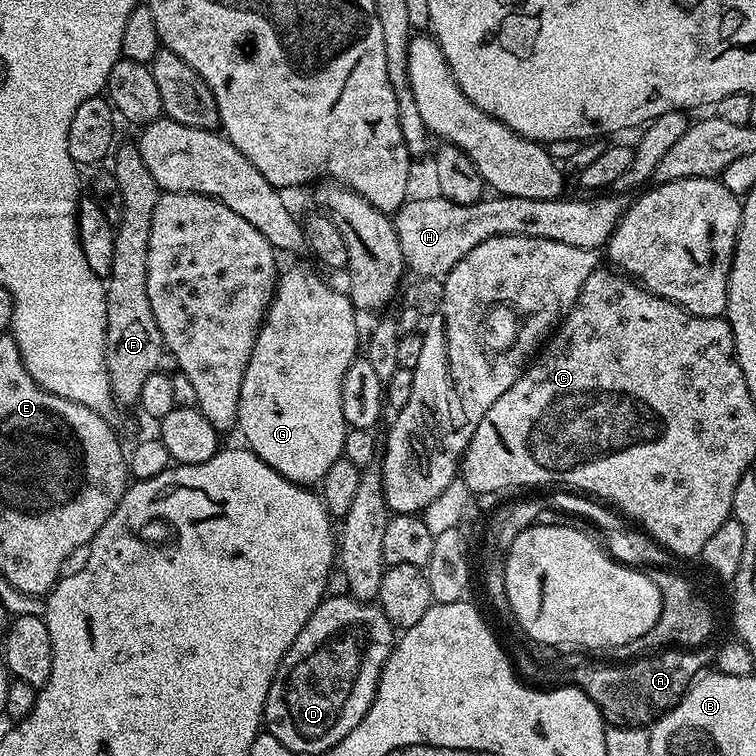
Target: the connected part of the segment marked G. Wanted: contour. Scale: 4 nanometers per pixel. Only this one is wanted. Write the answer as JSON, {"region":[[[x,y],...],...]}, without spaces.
{"region":[[[296,264],[285,272],[283,269],[242,378],[238,432],[244,435],[243,443],[262,458],[266,466],[278,470],[282,478],[295,484],[319,485],[326,470],[330,470],[330,466],[334,466],[334,462],[344,454],[344,439],[349,425],[344,423],[342,382],[346,378],[346,370],[350,370],[353,360],[357,359],[356,347],[361,347],[362,336],[360,340],[360,332],[356,329],[357,309],[341,289],[340,292],[304,264]]]}

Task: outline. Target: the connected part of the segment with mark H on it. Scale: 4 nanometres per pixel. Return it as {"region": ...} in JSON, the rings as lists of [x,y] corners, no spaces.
{"region":[[[492,194],[480,199],[477,204],[455,204],[445,196],[431,195],[421,200],[405,200],[394,216],[407,271],[417,272],[416,276],[420,278],[447,276],[451,268],[458,266],[458,262],[474,250],[474,246],[495,236],[546,238],[566,242],[566,246],[603,249],[630,203],[629,197],[624,194],[600,194],[597,200],[539,200]]]}

